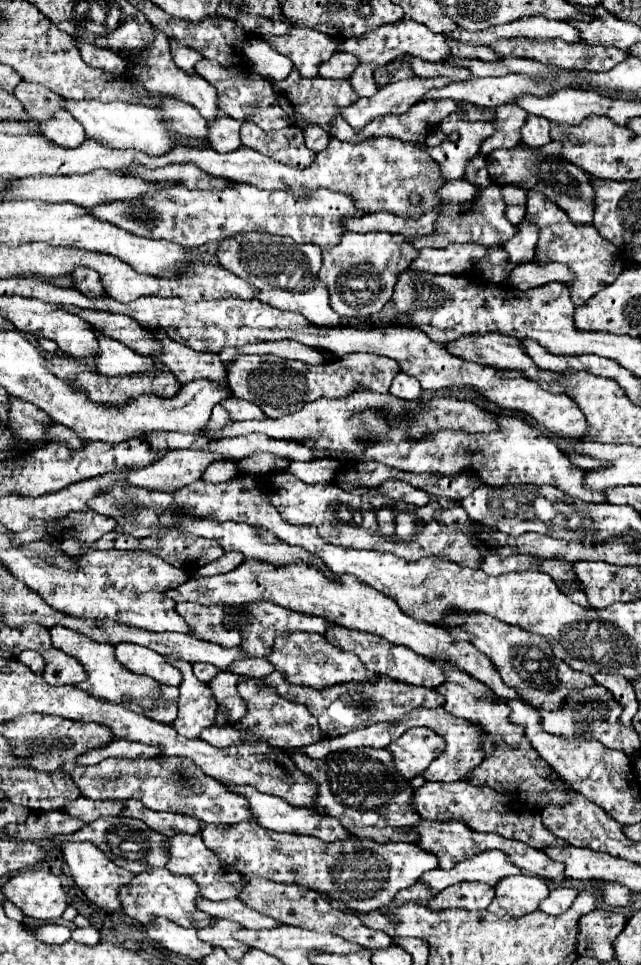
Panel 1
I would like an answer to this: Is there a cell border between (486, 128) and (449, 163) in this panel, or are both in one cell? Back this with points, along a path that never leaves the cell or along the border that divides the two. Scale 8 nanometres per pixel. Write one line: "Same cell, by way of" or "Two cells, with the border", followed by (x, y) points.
Same cell, by way of (467, 143)

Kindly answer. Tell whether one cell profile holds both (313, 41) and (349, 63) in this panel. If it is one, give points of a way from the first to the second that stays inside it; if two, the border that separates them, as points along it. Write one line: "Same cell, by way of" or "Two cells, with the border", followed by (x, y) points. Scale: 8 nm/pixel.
Two cells, with the border (319, 75), (320, 64), (324, 63), (326, 60), (329, 60), (329, 57), (332, 57), (332, 54), (335, 51), (337, 51)

